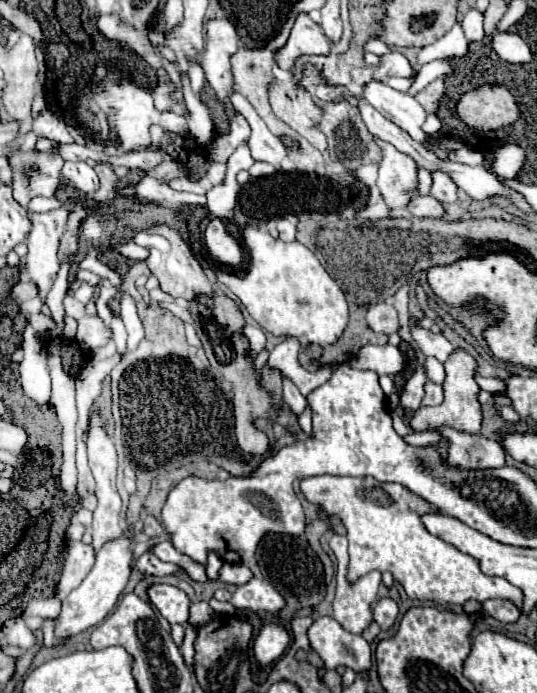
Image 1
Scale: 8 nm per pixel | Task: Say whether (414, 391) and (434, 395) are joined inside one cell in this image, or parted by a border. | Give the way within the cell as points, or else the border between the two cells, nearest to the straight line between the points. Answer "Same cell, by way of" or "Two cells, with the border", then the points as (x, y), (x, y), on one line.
Two cells, with the border (421, 406), (422, 399), (425, 395), (425, 384), (427, 383), (428, 379)

